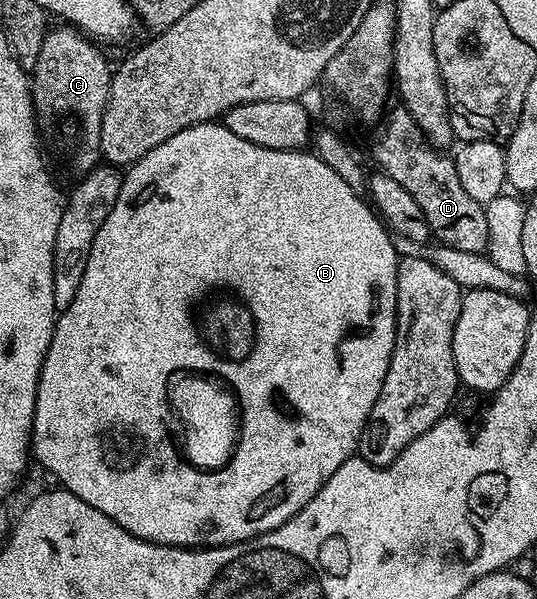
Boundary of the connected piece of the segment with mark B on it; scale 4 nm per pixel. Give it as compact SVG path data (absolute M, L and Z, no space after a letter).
M219 121L199 122L190 128L182 128L182 132L174 132L170 140L162 140L158 148L150 148L146 156L127 167L123 175L124 183L118 192L118 200L114 208L110 208L110 216L106 216L106 224L94 236L94 244L90 244L90 256L86 260L86 272L82 272L82 284L78 284L78 292L74 292L74 300L65 310L59 311L56 327L50 340L50 348L44 357L40 369L40 383L36 389L36 411L32 421L31 457L36 458L57 478L59 485L74 496L86 500L98 512L106 512L114 524L126 528L135 538L147 542L157 542L163 546L187 546L203 548L205 546L229 546L235 542L245 542L256 538L259 534L270 532L286 520L290 520L311 498L317 494L342 468L347 458L357 453L360 434L368 422L370 412L374 408L374 400L378 400L378 392L382 392L382 380L386 380L386 372L390 368L390 356L396 339L396 263L398 255L392 243L393 235L384 225L379 214L363 197L355 195L346 181L328 167L315 153L304 150L275 150L258 144L250 144L250 140L242 140L242 136L234 136L230 128Z

